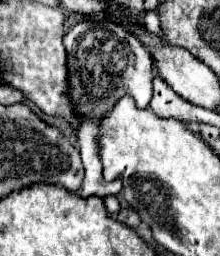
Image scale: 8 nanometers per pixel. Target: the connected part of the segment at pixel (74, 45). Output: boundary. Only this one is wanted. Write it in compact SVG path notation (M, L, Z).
M83 21L73 25L63 37L65 49L69 53L69 79L71 79L71 97L81 113L81 129L77 131L77 141L81 149L81 159L85 165L85 181L81 187L81 195L119 195L123 185L119 179L105 181L101 175L101 159L97 157L97 121L101 113L109 111L117 97L129 93L137 107L143 109L151 101L151 71L153 59L149 57L149 49L137 41L131 33L115 25L113 21Z

